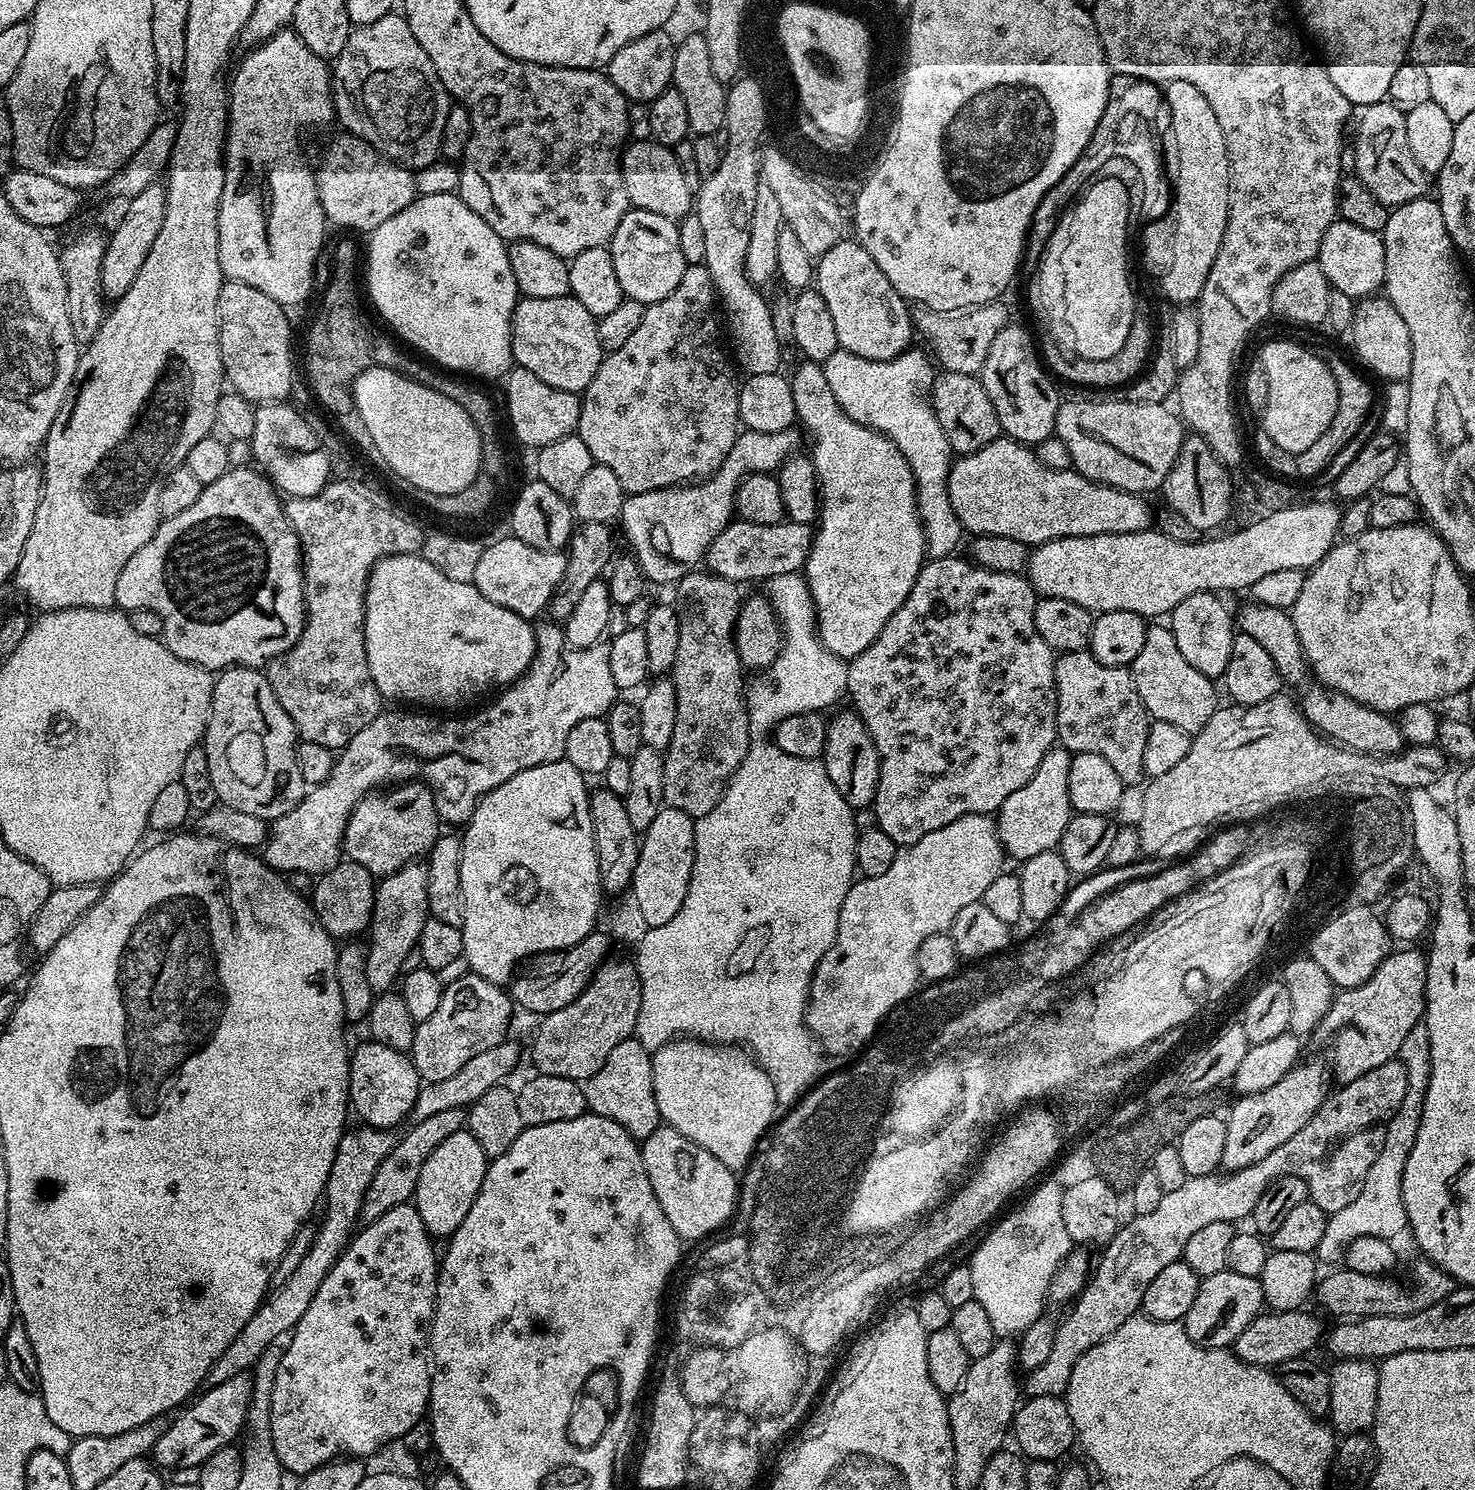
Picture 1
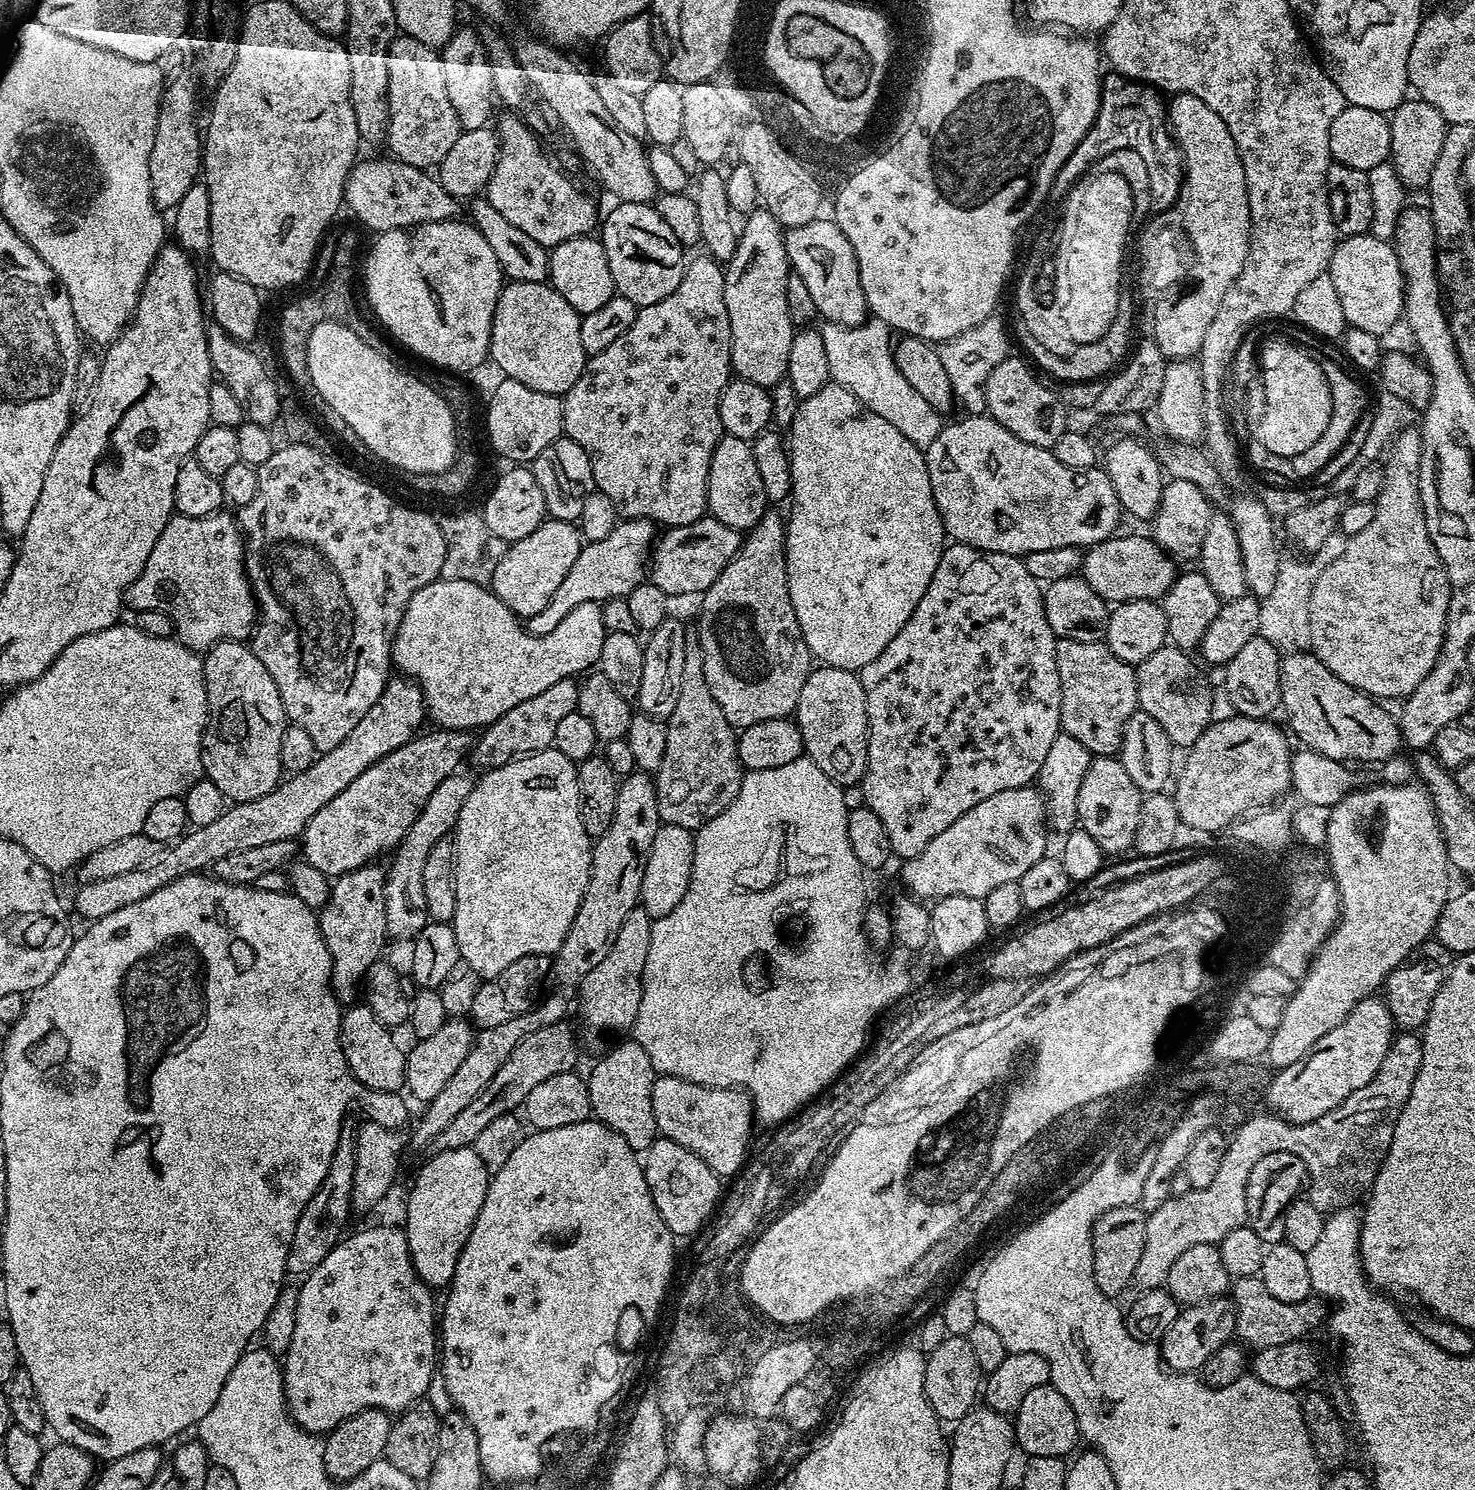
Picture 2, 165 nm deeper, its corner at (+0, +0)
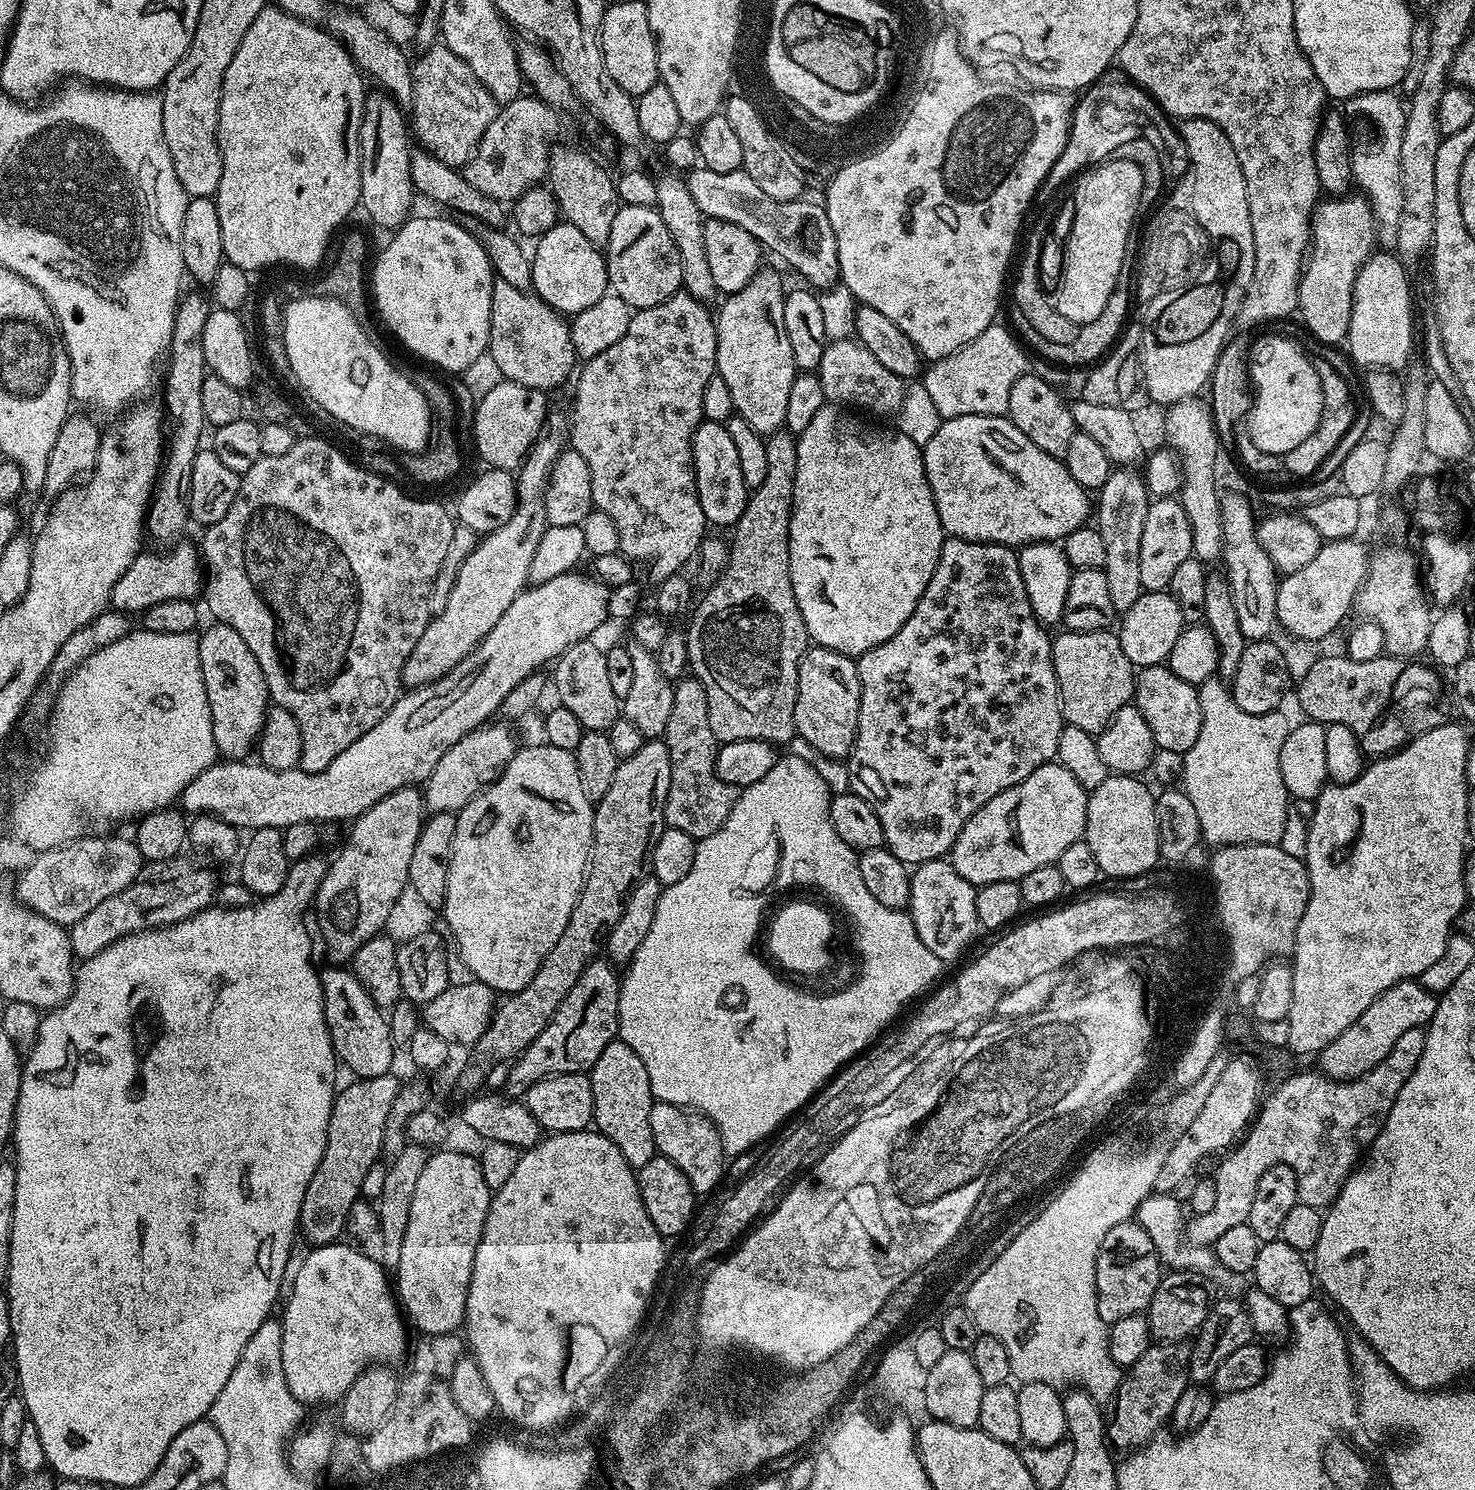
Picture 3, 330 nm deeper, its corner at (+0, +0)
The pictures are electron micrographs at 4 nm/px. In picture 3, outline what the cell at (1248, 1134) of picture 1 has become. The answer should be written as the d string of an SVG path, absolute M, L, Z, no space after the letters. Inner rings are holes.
M1419 979L1403 980L1394 986L1390 986L1330 1046L1326 1046L1318 1053L1319 1071L1332 1080L1353 1080L1359 1076L1364 1076L1390 1050L1394 1050L1394 1042L1406 1034L1406 1030L1426 1026L1434 1018L1436 1013L1437 993L1428 992Z

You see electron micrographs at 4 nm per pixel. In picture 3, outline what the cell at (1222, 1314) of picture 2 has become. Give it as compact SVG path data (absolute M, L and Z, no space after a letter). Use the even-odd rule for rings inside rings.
M1156 1342L1127 1369L1121 1379L1120 1391L1114 1397L1116 1417L1106 1424L1106 1435L1113 1449L1135 1450L1148 1443L1156 1432L1171 1417L1174 1402L1178 1402L1182 1390L1190 1383L1188 1378L1188 1353L1184 1346L1177 1347L1172 1342ZM1176 1348L1180 1348L1176 1352Z

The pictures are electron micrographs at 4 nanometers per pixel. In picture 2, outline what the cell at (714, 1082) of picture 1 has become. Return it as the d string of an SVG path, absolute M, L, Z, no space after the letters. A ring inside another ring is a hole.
M657 1075L652 1087L652 1105L657 1133L698 1154L717 1176L735 1177L749 1159L748 1135L754 1125L754 1113L747 1092L738 1088L704 1088L677 1076Z

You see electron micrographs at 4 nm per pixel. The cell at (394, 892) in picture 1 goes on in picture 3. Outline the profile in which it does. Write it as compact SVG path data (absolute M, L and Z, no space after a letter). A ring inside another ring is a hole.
M488 722L483 728L475 728L466 738L454 742L442 758L438 758L438 766L428 776L423 785L424 806L429 813L459 812L478 795L482 789L491 784L503 772L504 767L516 757L518 743L509 725L504 722Z

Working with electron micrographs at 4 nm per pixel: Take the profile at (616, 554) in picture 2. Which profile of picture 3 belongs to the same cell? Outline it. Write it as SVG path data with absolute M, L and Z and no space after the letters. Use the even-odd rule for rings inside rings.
M573 570L562 574L558 578L550 578L545 584L532 584L525 587L510 602L506 614L498 618L494 630L486 634L486 638L469 656L462 658L458 666L454 666L442 678L429 684L421 684L415 690L405 691L394 702L378 726L370 726L354 746L342 750L330 766L321 772L302 772L299 767L278 772L266 765L253 762L248 764L244 760L229 760L211 764L186 790L180 795L179 807L188 814L203 814L217 816L225 820L237 830L255 830L257 828L279 828L281 830L295 824L310 824L320 820L345 820L351 822L361 816L370 806L377 804L386 794L399 788L420 786L427 781L428 776L438 766L438 758L454 746L466 734L475 728L483 728L499 713L502 698L518 686L518 682L525 680L531 672L539 672L544 663L555 662L568 647L574 646L580 640L589 639L600 627L608 614L608 585L597 580L591 574L583 576L580 570Z

